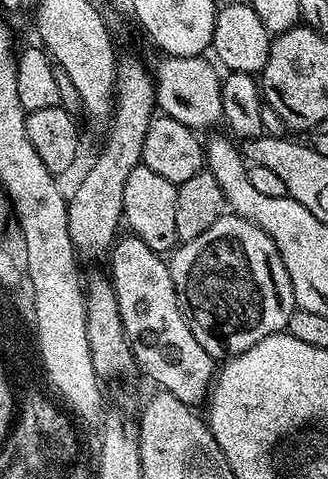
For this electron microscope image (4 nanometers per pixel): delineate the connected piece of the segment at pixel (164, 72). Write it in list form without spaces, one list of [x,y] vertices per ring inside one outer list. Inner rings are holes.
[[[195,55],[194,57],[160,57],[154,67],[154,80],[156,88],[156,104],[163,114],[174,117],[174,121],[182,121],[182,125],[193,129],[201,129],[200,127],[212,127],[217,122],[223,120],[224,109],[222,107],[222,93],[220,85],[222,82],[221,76],[216,76],[217,68],[211,62],[207,63],[207,58]]]

